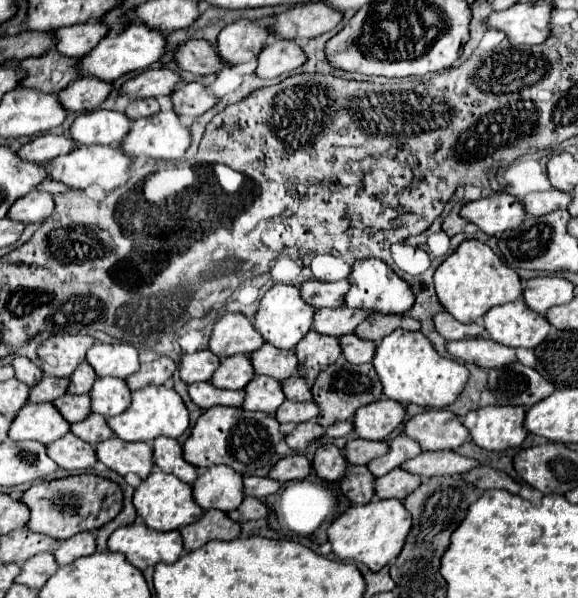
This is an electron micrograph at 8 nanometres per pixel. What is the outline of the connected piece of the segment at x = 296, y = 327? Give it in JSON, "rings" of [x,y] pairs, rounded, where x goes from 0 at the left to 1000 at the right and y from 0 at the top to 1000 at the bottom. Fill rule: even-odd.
{"rings":[[[474,475],[453,495],[436,542],[439,542],[443,555],[457,565],[457,572],[467,572],[471,579],[481,579],[484,585],[505,585],[512,579],[512,572],[519,572],[522,562],[529,562],[529,555],[536,552],[540,528],[543,528],[543,515],[529,512],[529,505],[522,505],[512,478]]]}

